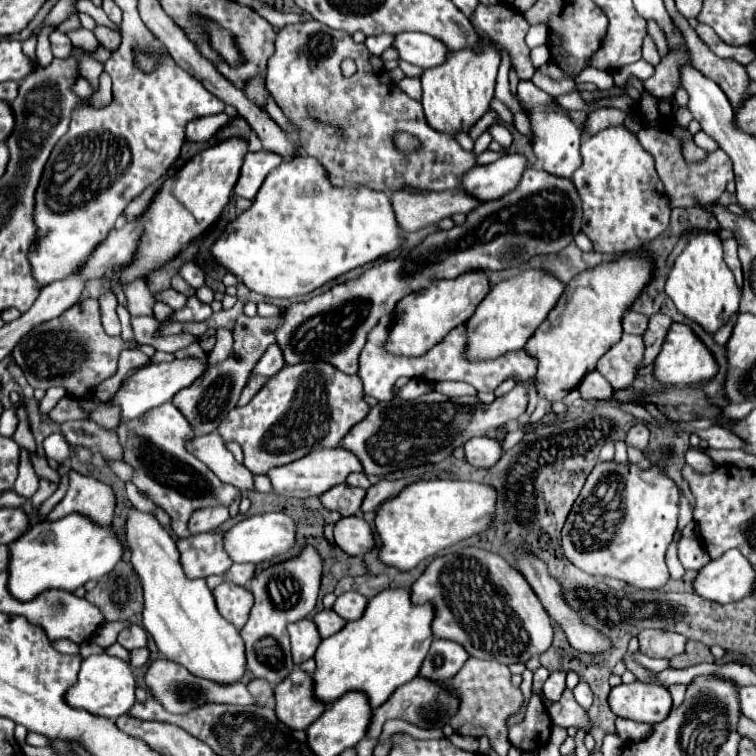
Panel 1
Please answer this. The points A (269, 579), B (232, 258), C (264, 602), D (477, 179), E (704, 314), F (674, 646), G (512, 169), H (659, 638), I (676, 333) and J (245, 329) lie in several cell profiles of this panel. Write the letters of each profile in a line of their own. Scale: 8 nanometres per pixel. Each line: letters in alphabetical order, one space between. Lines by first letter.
A C
B
D G
E
F H
I
J

